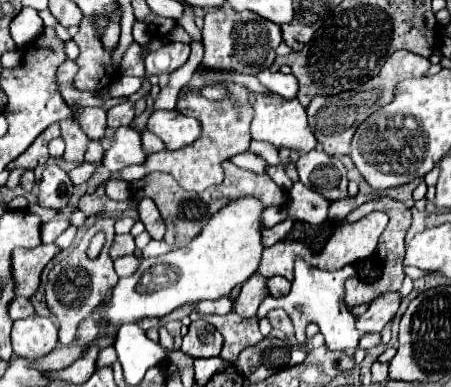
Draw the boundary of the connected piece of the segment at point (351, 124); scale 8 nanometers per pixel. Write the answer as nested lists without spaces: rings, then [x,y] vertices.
[[[396,51],[386,59],[382,71],[376,77],[372,77],[370,81],[366,81],[362,87],[334,95],[334,97],[314,97],[310,107],[308,107],[308,125],[312,127],[318,143],[322,143],[324,153],[348,155],[350,153],[350,141],[352,141],[352,135],[358,129],[358,125],[366,117],[370,117],[376,109],[380,109],[392,101],[394,89],[400,81],[404,81],[408,77],[424,77],[428,67],[430,67],[428,59],[424,59],[420,55],[414,55],[410,51]]]

